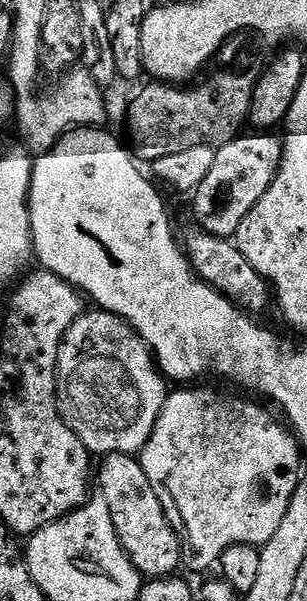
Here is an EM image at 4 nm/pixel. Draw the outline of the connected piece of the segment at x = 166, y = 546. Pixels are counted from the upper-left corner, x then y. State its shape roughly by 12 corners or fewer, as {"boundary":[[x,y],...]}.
{"boundary":[[111,453],[99,498],[129,560],[162,579],[181,537],[140,458]]}

